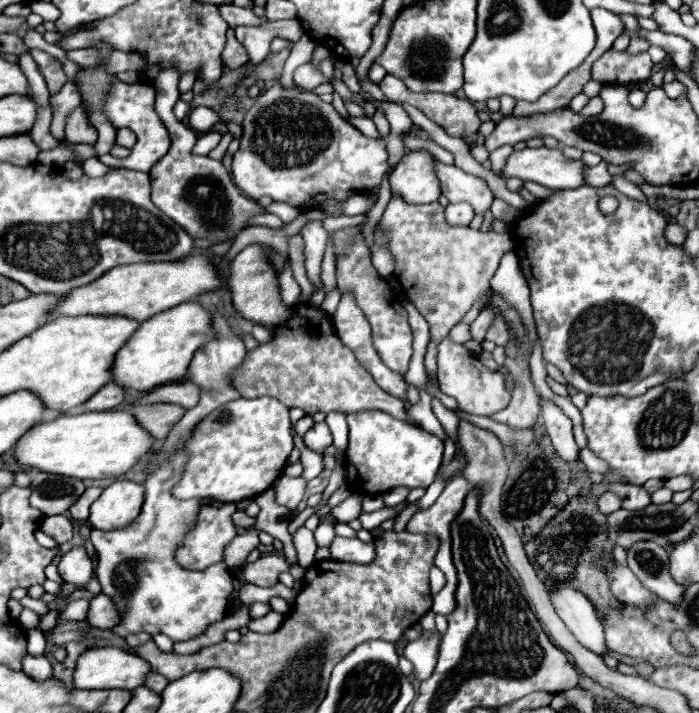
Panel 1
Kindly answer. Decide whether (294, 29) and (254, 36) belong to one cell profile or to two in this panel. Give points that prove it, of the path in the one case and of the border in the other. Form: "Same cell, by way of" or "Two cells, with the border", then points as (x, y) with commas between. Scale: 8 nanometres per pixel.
Same cell, by way of (274, 30)

